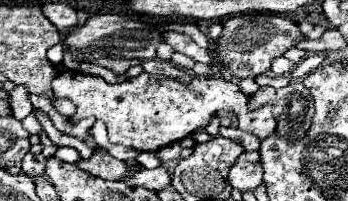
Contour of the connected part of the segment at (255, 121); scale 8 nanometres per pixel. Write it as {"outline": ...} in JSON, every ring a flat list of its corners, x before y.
{"outline":[[62,70,52,80,52,92,54,98,68,98,76,104,76,114,70,116,72,124,78,124,88,116,102,120,108,128,108,140,112,144,122,144,138,152,156,152,170,142,182,140,188,134,206,128,218,110,232,110,238,116,241,130,256,134,260,140,276,130,272,106,264,104,256,110,250,110,250,96,244,94,236,82,224,78,194,76,186,86,174,78,158,78,142,72,136,78,128,78,126,82,108,84,98,76]]}

